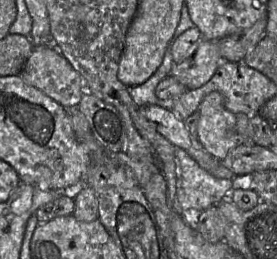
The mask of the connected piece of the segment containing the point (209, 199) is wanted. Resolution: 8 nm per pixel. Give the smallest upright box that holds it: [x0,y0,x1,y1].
[175,147,235,213]

